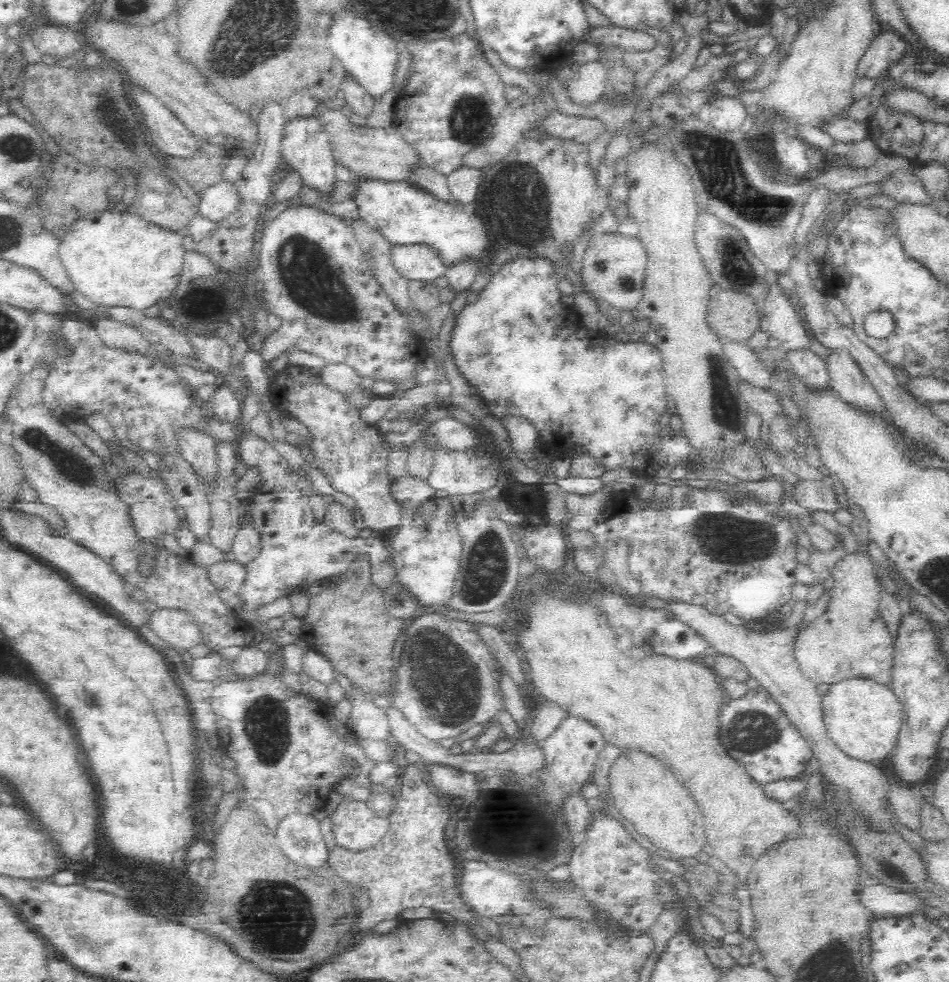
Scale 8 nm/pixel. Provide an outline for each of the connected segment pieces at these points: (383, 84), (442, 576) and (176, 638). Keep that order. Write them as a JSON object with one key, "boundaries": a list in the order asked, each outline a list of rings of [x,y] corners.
{"boundaries":[[[[346,15],[333,18],[328,36],[328,48],[338,62],[374,97],[380,98],[394,86],[394,78],[398,74],[398,48],[396,41],[384,30],[378,30],[368,20]]],[[[448,495],[446,498],[432,496],[426,499],[416,510],[409,523],[400,526],[397,534],[393,536],[389,547],[391,549],[391,559],[397,570],[397,579],[419,603],[419,606],[426,608],[439,608],[448,604],[450,601],[453,585],[461,564],[461,554],[463,551],[463,542],[458,530],[458,523],[453,520],[452,504]]],[[[158,607],[150,612],[147,623],[160,640],[177,649],[188,650],[202,643],[195,619],[183,611]]]]}

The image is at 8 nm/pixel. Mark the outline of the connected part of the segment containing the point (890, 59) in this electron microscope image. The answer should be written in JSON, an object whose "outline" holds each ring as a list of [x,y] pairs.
{"outline":[[[879,26],[870,48],[866,50],[862,58],[861,72],[866,77],[877,81],[882,72],[905,52],[905,39],[898,32]]]}

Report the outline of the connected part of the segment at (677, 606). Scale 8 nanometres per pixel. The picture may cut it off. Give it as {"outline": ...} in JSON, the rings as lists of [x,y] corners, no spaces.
{"outline":[[[662,599],[663,606],[680,622],[690,626],[702,638],[706,639],[712,655],[725,655],[744,664],[752,678],[756,679],[762,690],[766,691],[774,702],[778,703],[780,711],[785,714],[790,725],[809,744],[810,750],[820,763],[820,774],[825,783],[833,782],[849,788],[851,800],[869,814],[869,820],[885,820],[885,826],[893,827],[889,820],[892,808],[883,809],[888,802],[886,785],[882,781],[882,770],[871,762],[848,756],[828,736],[823,722],[821,696],[816,690],[817,684],[803,675],[795,658],[796,636],[802,631],[804,622],[768,633],[754,632],[746,626],[736,626],[726,622],[721,615],[710,613],[704,606],[688,603],[682,599]]]}

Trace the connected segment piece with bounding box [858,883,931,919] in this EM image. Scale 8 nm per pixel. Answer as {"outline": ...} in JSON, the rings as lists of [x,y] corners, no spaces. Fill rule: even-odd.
{"outline":[[[874,884],[860,892],[860,904],[870,912],[873,919],[899,917],[920,910],[931,914],[916,897],[891,889],[883,884]]]}

